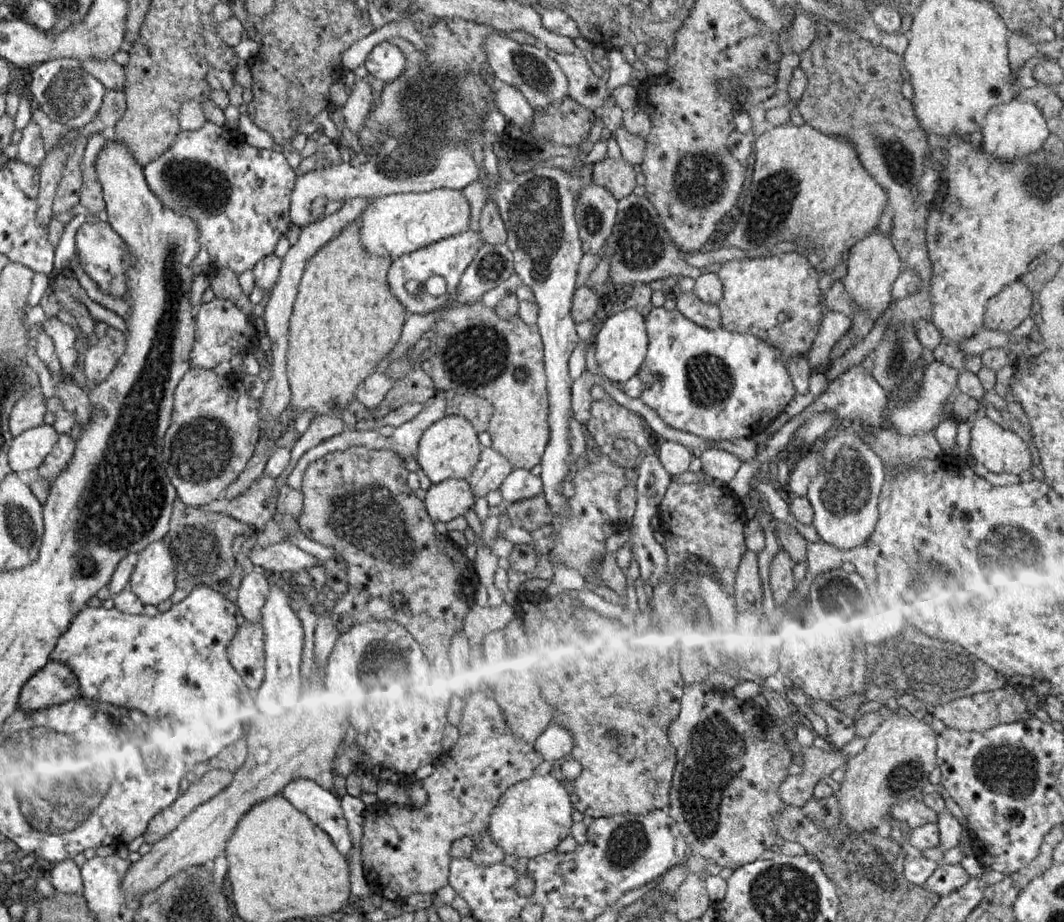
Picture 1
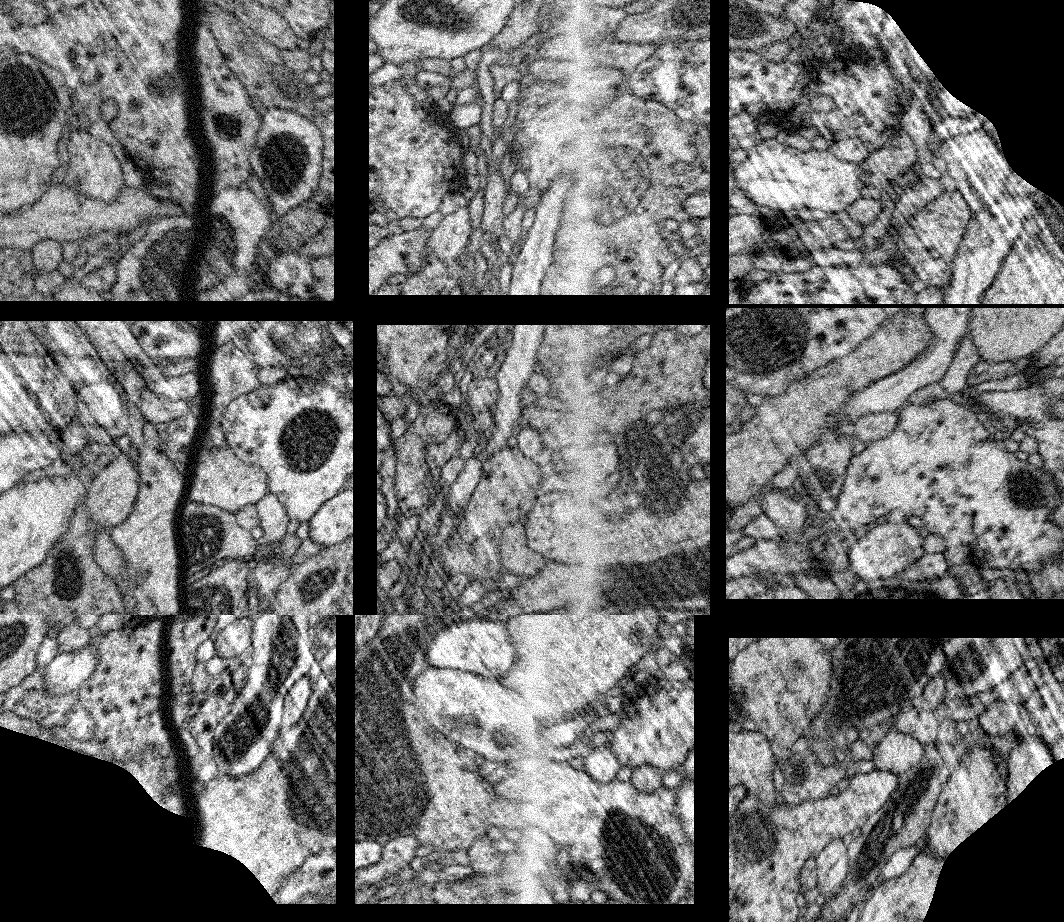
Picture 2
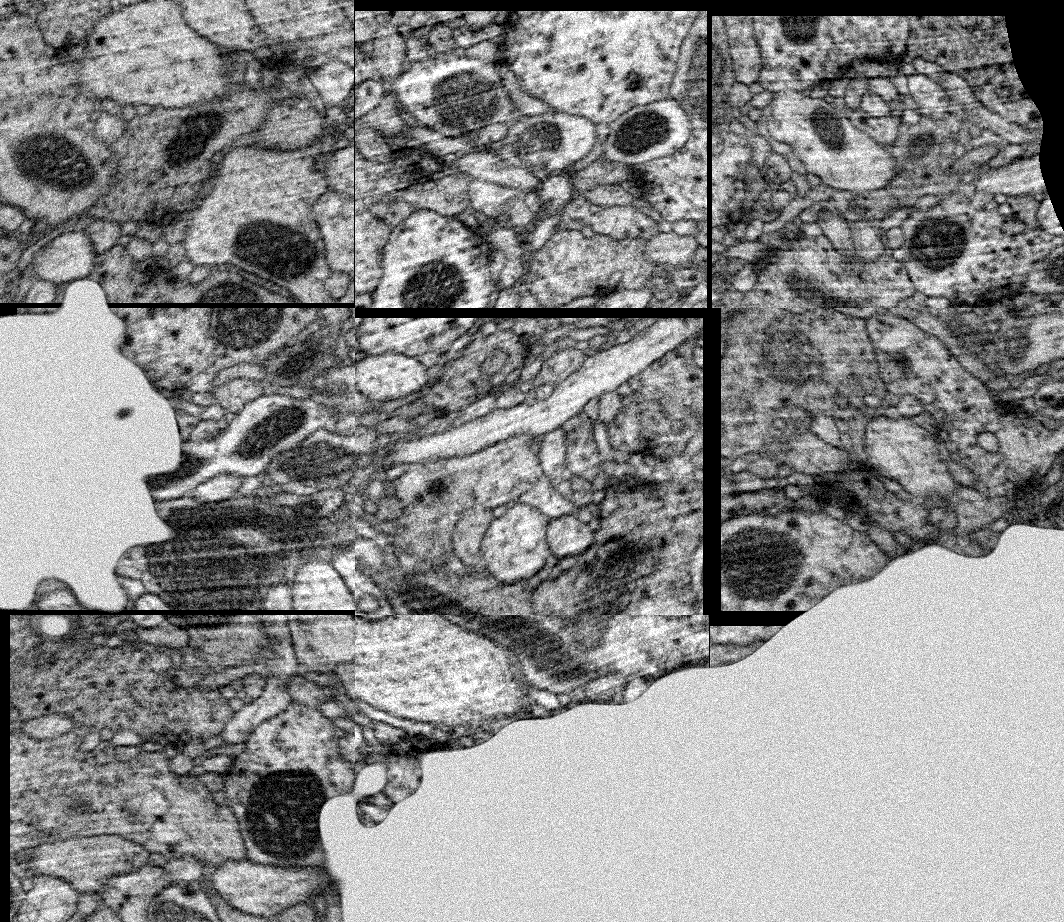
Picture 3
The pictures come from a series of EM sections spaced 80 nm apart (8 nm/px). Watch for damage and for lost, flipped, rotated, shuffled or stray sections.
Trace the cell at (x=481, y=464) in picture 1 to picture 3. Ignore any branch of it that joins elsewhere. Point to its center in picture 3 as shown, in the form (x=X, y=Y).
(x=550, y=497)

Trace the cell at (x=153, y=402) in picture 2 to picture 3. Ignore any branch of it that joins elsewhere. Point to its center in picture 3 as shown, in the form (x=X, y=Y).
(x=370, y=142)

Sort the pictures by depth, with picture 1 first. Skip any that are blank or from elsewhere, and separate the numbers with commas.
1, 3, 2

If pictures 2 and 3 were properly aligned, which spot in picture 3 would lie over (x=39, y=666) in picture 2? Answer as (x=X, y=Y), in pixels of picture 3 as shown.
(x=71, y=224)

